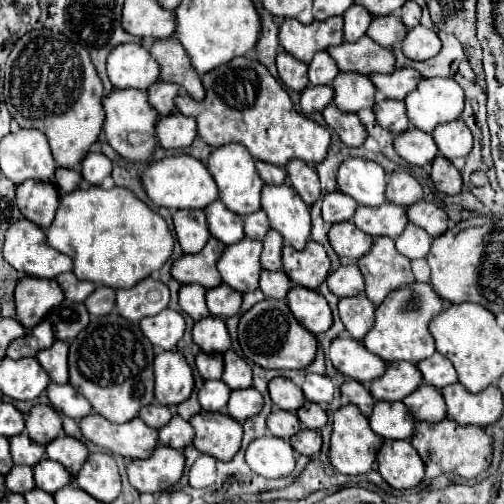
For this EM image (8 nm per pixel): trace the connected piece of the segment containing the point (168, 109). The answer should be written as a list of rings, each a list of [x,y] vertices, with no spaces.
[[[156,81],[150,89],[148,89],[148,97],[152,107],[160,113],[160,115],[170,115],[176,111],[176,95],[178,95],[178,85],[174,83],[166,83],[166,81]]]

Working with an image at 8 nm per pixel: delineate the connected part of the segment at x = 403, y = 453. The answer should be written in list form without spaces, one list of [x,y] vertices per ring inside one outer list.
[[[384,441],[378,451],[378,471],[394,489],[410,489],[422,483],[426,465],[410,441]]]

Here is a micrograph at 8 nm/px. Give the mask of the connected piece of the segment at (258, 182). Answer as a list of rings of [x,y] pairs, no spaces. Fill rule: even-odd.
[[[230,143],[230,145],[222,145],[222,147],[214,149],[208,157],[206,167],[220,189],[220,201],[228,209],[232,209],[234,213],[238,213],[242,217],[260,209],[260,193],[262,193],[264,181],[260,179],[260,175],[256,171],[256,161],[252,159],[252,155],[246,151],[244,145]]]

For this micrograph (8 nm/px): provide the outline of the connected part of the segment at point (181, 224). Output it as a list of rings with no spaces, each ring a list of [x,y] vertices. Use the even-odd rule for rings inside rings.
[[[182,209],[174,213],[174,229],[184,253],[198,253],[204,249],[206,241],[210,239],[208,221],[204,211],[196,209]]]

